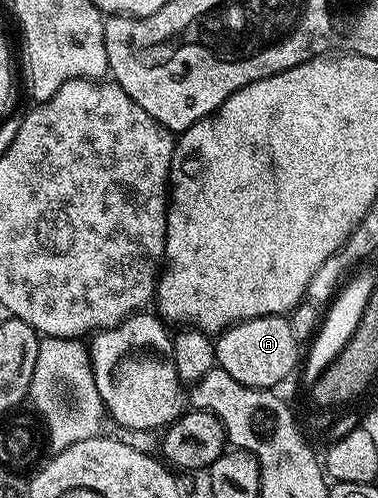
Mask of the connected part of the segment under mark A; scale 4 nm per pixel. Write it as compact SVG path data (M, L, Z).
M279 314L237 322L216 335L213 343L216 365L225 370L227 376L235 376L239 384L260 390L277 388L293 369L298 369L297 350L299 343L291 332L288 317Z

